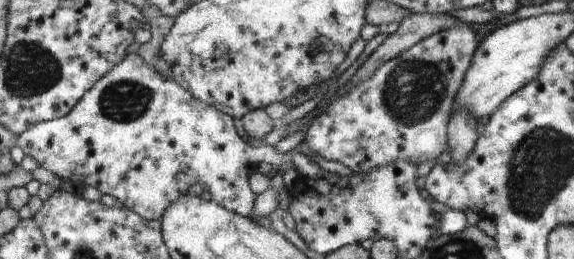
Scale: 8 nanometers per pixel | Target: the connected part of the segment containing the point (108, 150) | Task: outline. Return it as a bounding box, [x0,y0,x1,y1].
[17,50,322,220]

